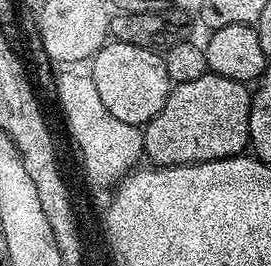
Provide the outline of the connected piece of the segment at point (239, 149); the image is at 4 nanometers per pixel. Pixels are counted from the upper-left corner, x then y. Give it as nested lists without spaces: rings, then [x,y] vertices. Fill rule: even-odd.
[[[213,74],[174,84],[160,114],[144,126],[145,159],[151,165],[165,166],[199,164],[243,155],[250,142],[251,99],[251,89],[243,81]]]

